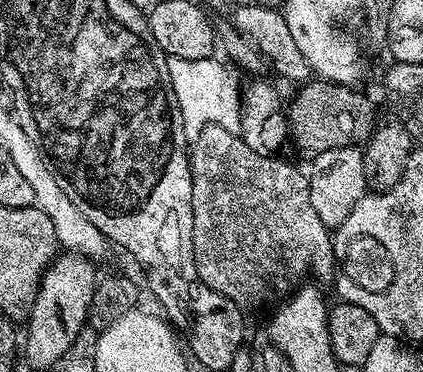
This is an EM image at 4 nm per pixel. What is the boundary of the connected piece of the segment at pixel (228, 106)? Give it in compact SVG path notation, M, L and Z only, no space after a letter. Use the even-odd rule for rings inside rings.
M173 58L167 64L169 66L168 70L166 66L166 78L170 83L170 94L175 105L176 102L180 105L180 110L184 113L185 120L183 119L183 121L185 123L193 122L196 128L215 124L233 132L241 129L241 87L228 87L224 83L228 74L216 63L216 60L191 62L190 60Z

